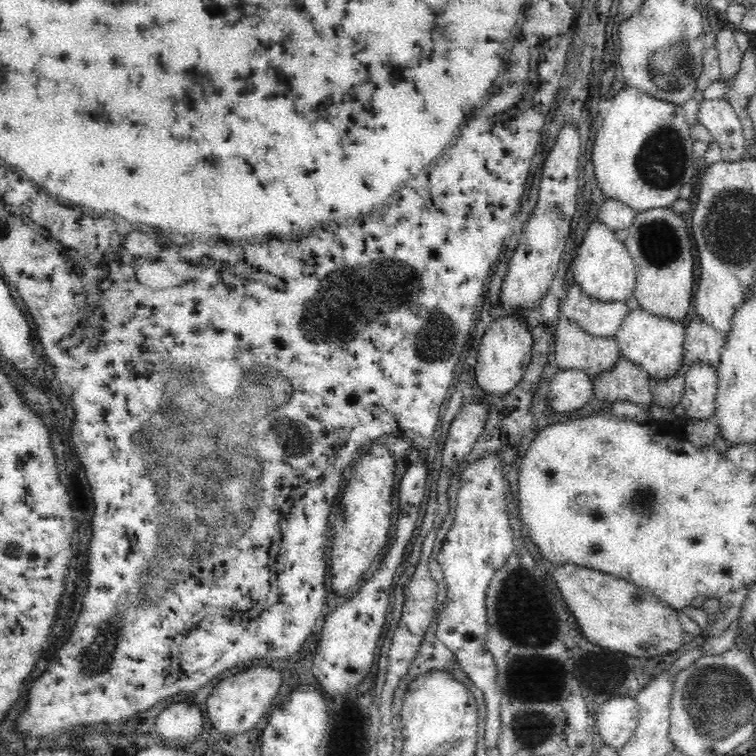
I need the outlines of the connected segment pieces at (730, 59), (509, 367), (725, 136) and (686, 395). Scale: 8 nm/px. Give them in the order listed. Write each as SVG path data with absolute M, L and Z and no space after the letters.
M724 25L720 30L716 29L714 33L716 36L714 45L719 54L721 82L737 77L737 72L741 65L743 52L740 51L740 47L738 47L738 43L734 38L735 32L734 26Z
M518 313L498 318L490 323L484 339L478 348L476 365L476 385L482 389L483 396L502 397L518 386L524 370L531 360L532 339L526 321Z
M722 100L700 102L696 121L703 124L721 148L721 160L736 162L744 152L745 138L740 117L732 105Z
M696 362L685 374L685 387L681 396L685 414L692 421L715 415L718 375L717 367L707 362Z

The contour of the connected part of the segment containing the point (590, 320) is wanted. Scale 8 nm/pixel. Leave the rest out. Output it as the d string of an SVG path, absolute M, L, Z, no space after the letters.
M576 282L562 298L560 307L566 318L577 322L586 333L596 337L615 337L629 312L625 301L594 299L582 291Z

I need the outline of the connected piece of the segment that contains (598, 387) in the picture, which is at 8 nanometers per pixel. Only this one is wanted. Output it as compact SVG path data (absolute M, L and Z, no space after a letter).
M620 356L610 370L596 374L591 379L594 396L598 400L609 403L629 400L649 411L653 400L649 374L625 356Z

